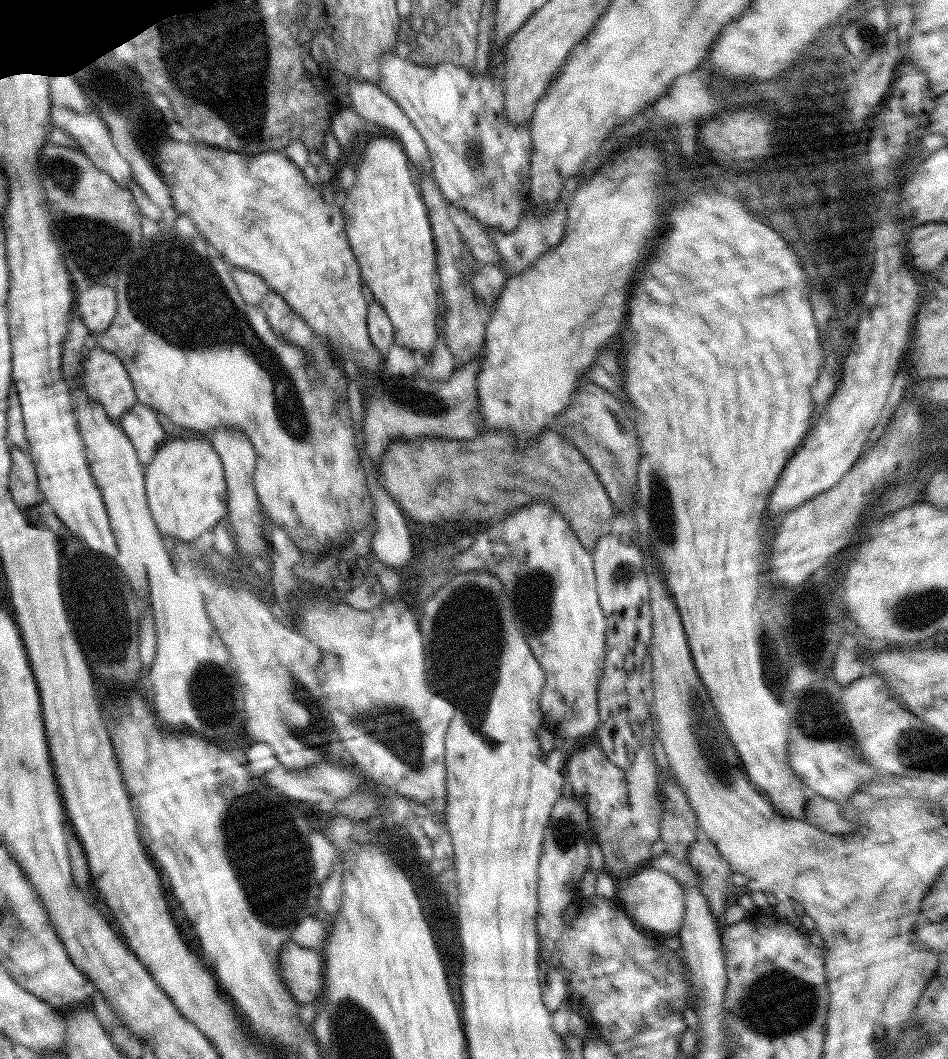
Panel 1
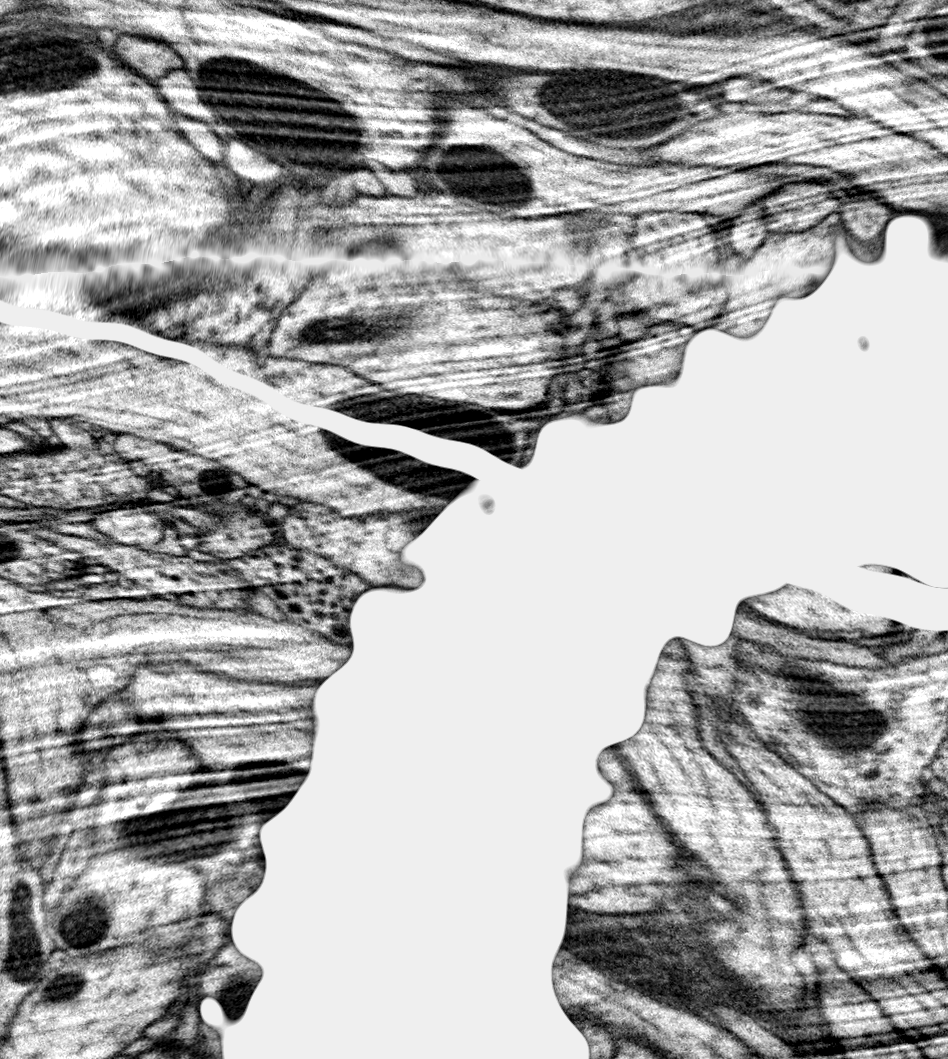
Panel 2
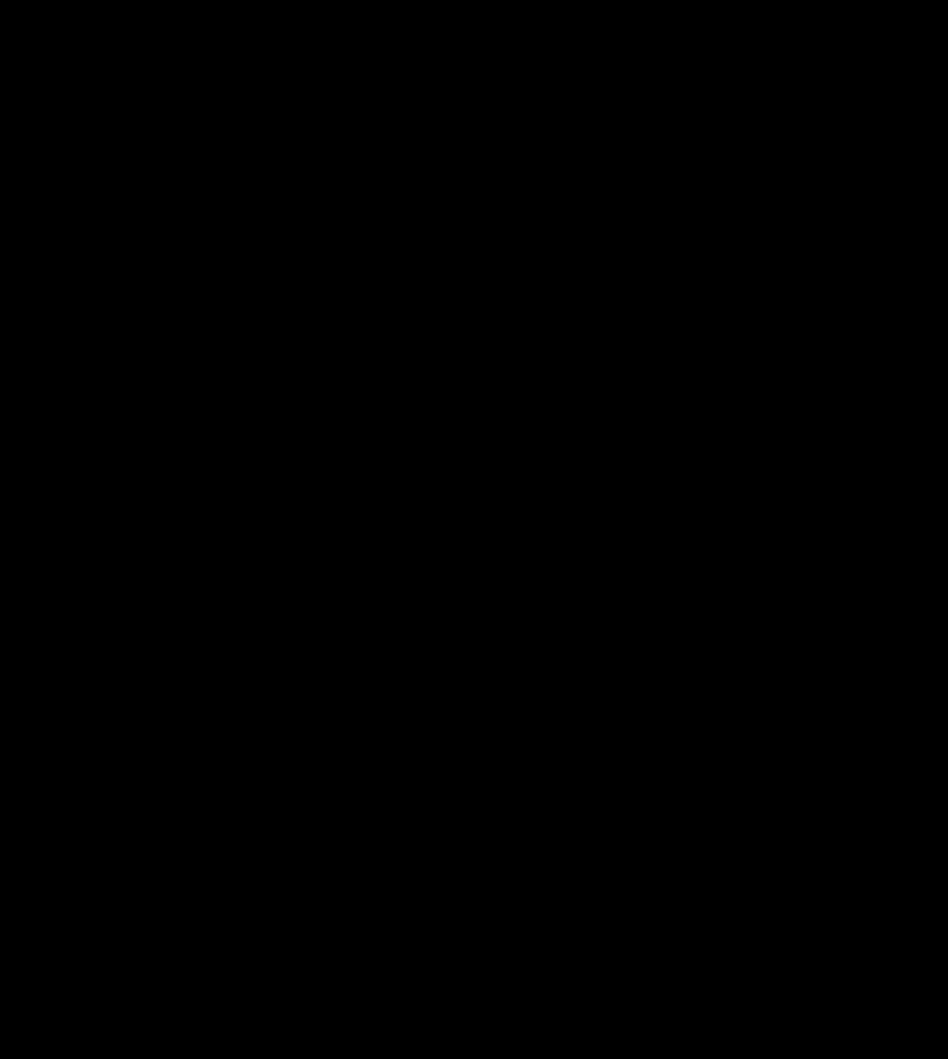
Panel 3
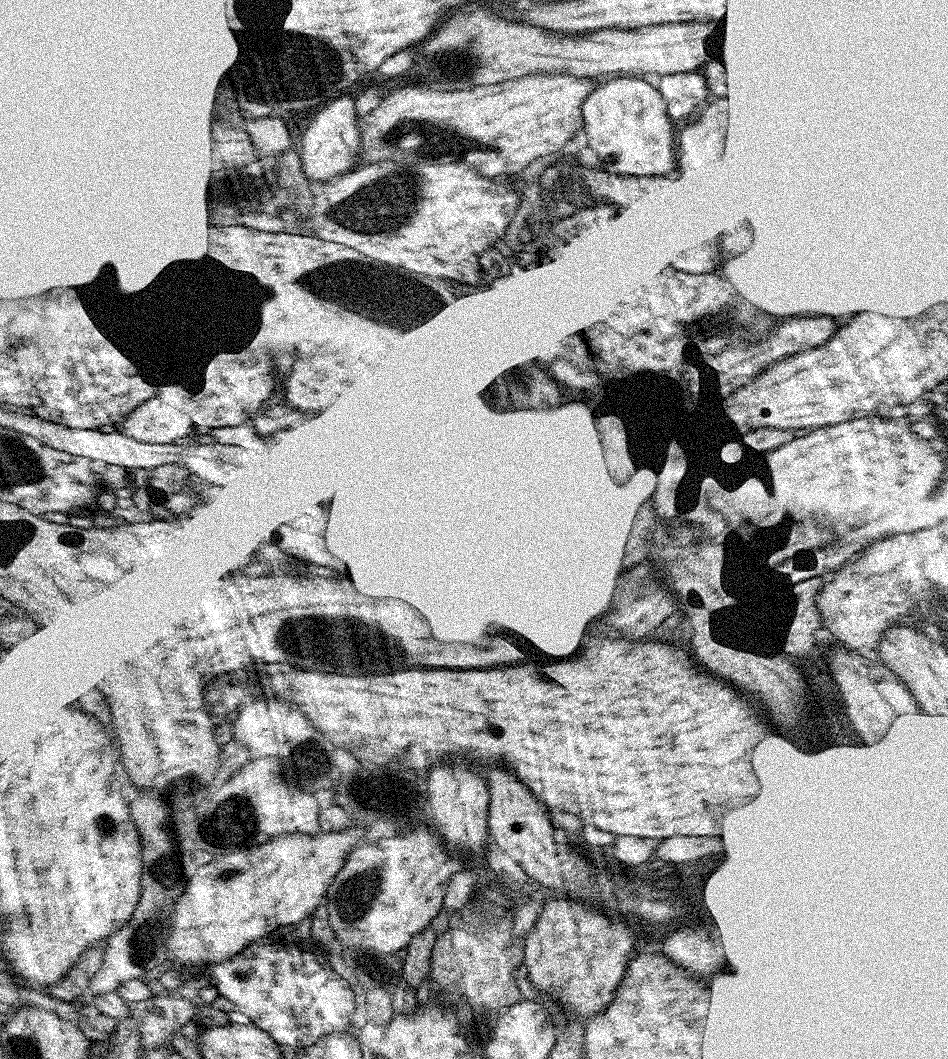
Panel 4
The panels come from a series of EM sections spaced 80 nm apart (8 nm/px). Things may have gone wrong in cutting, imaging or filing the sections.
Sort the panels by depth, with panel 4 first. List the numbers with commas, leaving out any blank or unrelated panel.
4, 1, 2

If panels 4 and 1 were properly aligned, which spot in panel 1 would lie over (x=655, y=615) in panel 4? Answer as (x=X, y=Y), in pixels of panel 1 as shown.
(x=591, y=390)

